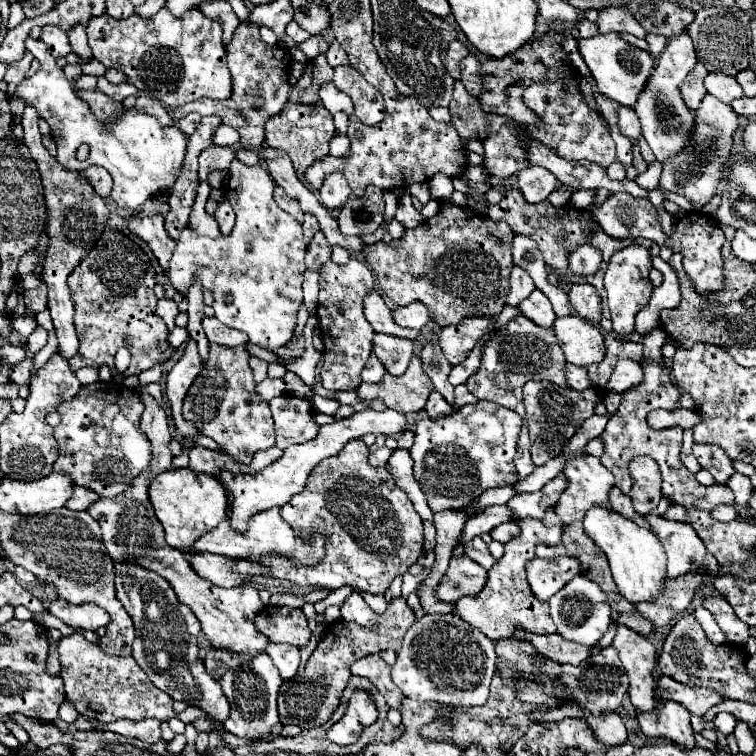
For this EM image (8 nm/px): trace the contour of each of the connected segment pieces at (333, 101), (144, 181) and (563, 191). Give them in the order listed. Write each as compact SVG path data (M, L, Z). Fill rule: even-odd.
M326 83L322 89L320 89L320 101L322 105L330 111L330 113L336 113L336 111L344 111L346 115L352 115L354 113L354 105L352 105L352 99L338 91L332 83Z
M28 37L26 49L32 51L32 55L40 61L40 71L24 79L16 87L14 97L36 107L40 117L50 125L52 139L56 141L58 147L56 159L64 169L82 171L90 165L104 167L114 179L114 189L112 189L114 203L128 211L136 211L144 201L152 199L160 189L168 189L170 185L176 183L186 155L186 137L178 127L162 127L152 115L136 107L124 109L120 117L116 117L110 125L104 125L102 121L96 119L96 115L88 109L88 105L74 95L74 89L68 83L64 71L56 65L56 59L50 55L48 47L40 39ZM82 143L90 147L90 155L86 161L76 159L76 149Z
M562 185L558 191L554 191L554 193L548 197L548 201L550 201L550 203L556 203L556 207L560 207L560 205L568 205L572 193L574 193L572 189L568 189L566 185Z

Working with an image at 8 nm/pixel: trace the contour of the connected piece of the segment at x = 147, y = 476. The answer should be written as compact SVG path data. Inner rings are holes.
M140 391L139 394L140 401L144 403L140 429L148 435L148 439L152 443L152 461L150 461L150 469L140 473L122 495L114 497L114 499L98 499L96 503L90 505L92 509L88 509L88 513L100 523L102 543L106 545L106 551L110 553L110 557L114 561L138 563L138 565L162 575L176 591L178 601L188 605L192 609L192 613L200 619L202 631L208 637L212 647L230 647L230 649L242 651L242 653L264 651L266 645L270 643L270 639L266 639L266 635L262 635L254 627L254 619L256 619L258 611L264 607L258 597L258 589L254 589L250 585L224 589L224 587L212 585L210 581L198 579L198 575L194 575L194 571L190 571L190 565L186 563L184 555L178 549L168 547L168 543L164 539L162 525L158 523L154 509L150 507L148 485L158 473L172 467L172 453L168 449L168 441L172 437L168 431L168 419L166 419L164 409L146 391Z

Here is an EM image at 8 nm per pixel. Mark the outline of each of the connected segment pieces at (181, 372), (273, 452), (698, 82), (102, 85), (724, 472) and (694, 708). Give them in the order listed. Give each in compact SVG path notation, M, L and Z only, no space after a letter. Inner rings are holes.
M190 339L186 343L186 351L182 355L182 359L172 367L172 371L168 373L166 377L166 397L168 397L168 403L170 403L170 409L172 409L172 419L174 419L174 425L176 429L182 433L182 435L188 435L192 437L198 445L202 447L208 447L208 449L218 449L218 445L210 439L210 437L204 437L198 433L198 429L194 427L194 423L186 421L182 417L182 399L188 391L188 387L192 385L192 381L196 379L196 375L202 371L202 361L198 357L198 351L196 351L196 341Z
M270 447L270 449L260 451L258 455L254 455L254 459L252 459L252 463L250 463L250 469L262 471L264 467L268 467L268 465L274 463L274 461L278 461L280 457L282 457L282 451L276 449L276 447Z
M696 63L696 67L688 73L688 77L682 81L680 85L680 93L682 93L682 99L686 103L688 109L696 109L700 99L706 95L706 87L704 87L704 77L708 75L706 67L702 63Z
M98 77L98 89L100 89L102 93L106 93L108 97L116 99L116 101L124 101L128 95L138 93L138 89L136 89L134 85L130 85L130 83L112 85L112 83L108 83L108 81L106 81L106 77Z
M694 443L692 453L702 465L702 469L708 469L718 483L726 483L726 479L730 479L730 475L734 473L730 457L718 445Z
M662 675L656 681L656 689L660 691L660 695L668 701L676 701L680 705L684 705L692 715L704 715L706 709L710 709L712 705L720 703L722 697L716 691L706 691L700 687L686 687L682 683L674 683L674 679Z

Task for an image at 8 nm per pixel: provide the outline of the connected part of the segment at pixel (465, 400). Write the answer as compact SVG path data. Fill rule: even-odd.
M458 385L456 389L454 389L454 409L460 409L460 407L464 407L464 405L468 405L468 403L476 403L478 399L474 399L474 395L470 395L468 391L466 391L466 387L464 385Z

